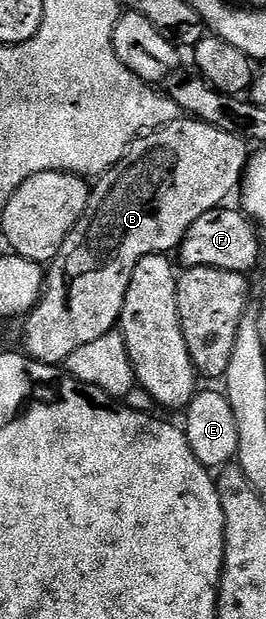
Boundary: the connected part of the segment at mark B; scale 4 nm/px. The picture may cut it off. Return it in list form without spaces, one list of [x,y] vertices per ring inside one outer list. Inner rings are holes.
[[[193,119],[173,121],[162,129],[151,132],[149,135],[143,135],[137,141],[133,141],[125,155],[108,172],[102,174],[93,182],[88,207],[84,211],[84,215],[80,215],[80,219],[76,223],[76,227],[72,227],[68,239],[64,239],[64,247],[60,247],[60,251],[55,255],[52,264],[45,270],[42,298],[24,317],[26,326],[22,329],[22,341],[26,344],[24,346],[25,352],[33,357],[35,361],[45,365],[61,366],[72,355],[72,351],[100,339],[100,335],[115,332],[116,326],[122,320],[124,295],[128,291],[128,283],[132,283],[132,271],[136,267],[136,263],[140,263],[140,259],[144,259],[148,255],[156,255],[157,253],[173,254],[178,246],[182,244],[184,235],[188,235],[188,227],[192,227],[192,223],[196,223],[196,219],[200,219],[200,215],[208,215],[208,211],[225,206],[229,202],[226,200],[229,199],[230,192],[233,189],[235,192],[241,186],[242,175],[246,172],[246,162],[248,160],[246,149],[248,149],[247,142],[243,141],[241,137],[228,135],[228,131],[220,131],[220,127],[212,127],[208,123]]]

